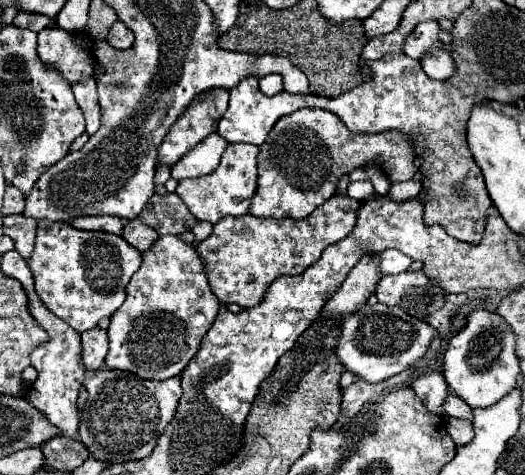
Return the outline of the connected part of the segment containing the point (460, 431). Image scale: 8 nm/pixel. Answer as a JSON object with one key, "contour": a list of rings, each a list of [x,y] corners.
{"contour":[[[446,418],[446,430],[458,446],[464,446],[464,444],[472,442],[472,438],[474,438],[472,424],[462,418]]]}

